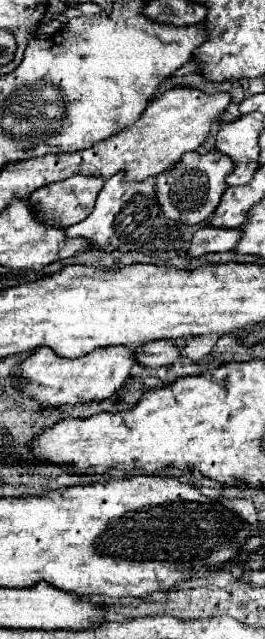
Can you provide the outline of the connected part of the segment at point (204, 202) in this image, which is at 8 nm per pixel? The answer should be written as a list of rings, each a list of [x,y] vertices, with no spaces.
[[[216,151],[210,153],[188,153],[180,157],[180,163],[176,167],[160,173],[156,177],[156,199],[160,203],[160,209],[166,219],[184,223],[184,225],[196,225],[206,221],[214,209],[218,207],[222,193],[226,191],[226,175],[232,173],[234,163]]]

